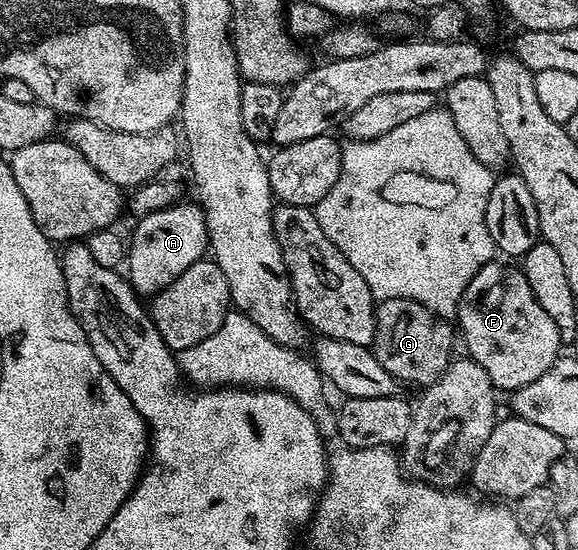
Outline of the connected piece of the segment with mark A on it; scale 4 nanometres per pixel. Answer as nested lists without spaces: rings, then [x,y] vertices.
[[[181,200],[174,206],[150,212],[135,225],[132,242],[130,238],[126,246],[126,277],[140,296],[155,296],[162,288],[174,284],[174,280],[178,280],[190,264],[201,261],[209,249],[204,210],[195,201]]]

